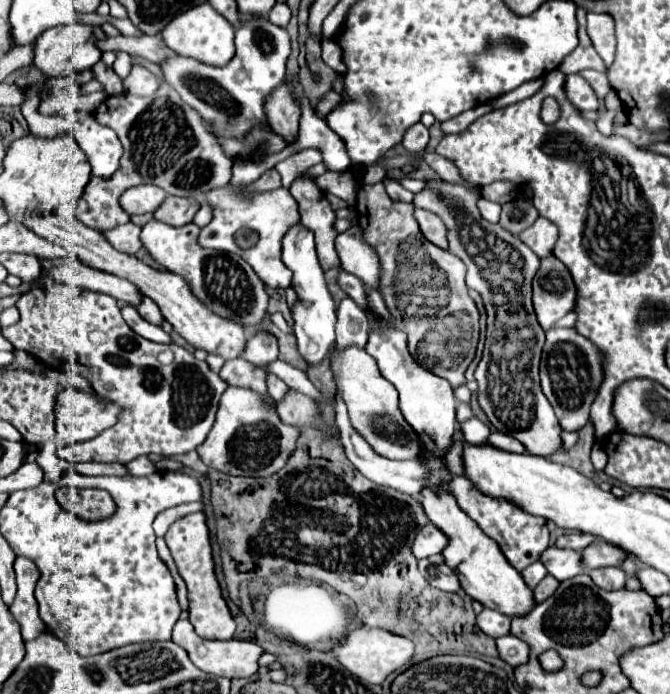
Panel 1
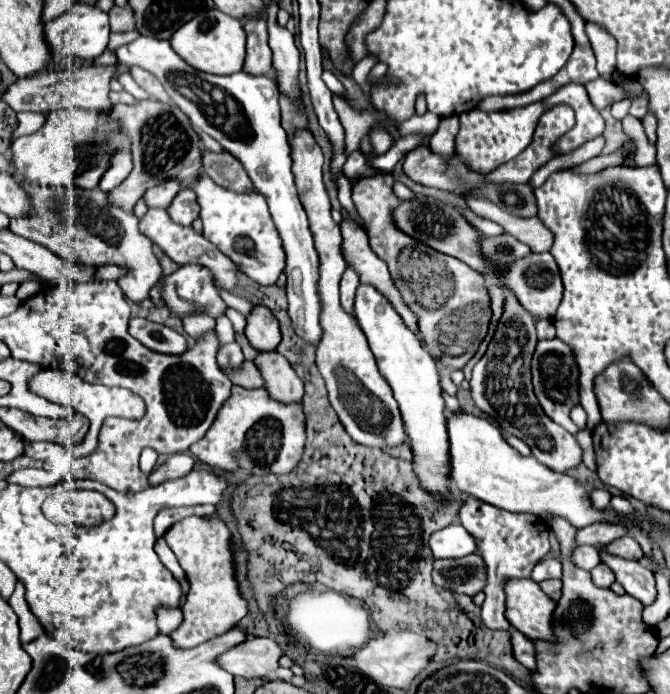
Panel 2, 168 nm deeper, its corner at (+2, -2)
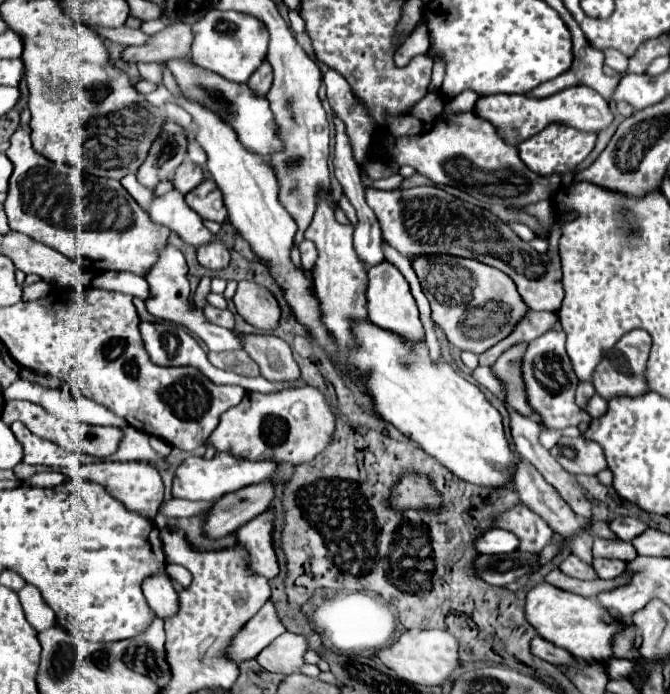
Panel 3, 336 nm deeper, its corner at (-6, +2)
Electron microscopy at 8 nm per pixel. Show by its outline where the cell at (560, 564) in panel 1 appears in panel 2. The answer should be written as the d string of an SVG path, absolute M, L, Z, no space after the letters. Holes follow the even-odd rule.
M579 546L579 548L575 548L573 554L571 554L571 562L573 562L577 568L589 572L589 570L593 570L593 568L601 562L601 558L599 558L599 552L597 552L593 546Z

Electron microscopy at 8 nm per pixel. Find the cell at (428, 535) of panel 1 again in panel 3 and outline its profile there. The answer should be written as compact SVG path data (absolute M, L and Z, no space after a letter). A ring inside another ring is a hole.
M497 528L483 534L475 546L481 554L507 554L519 548L519 540L517 536L513 536L513 532Z

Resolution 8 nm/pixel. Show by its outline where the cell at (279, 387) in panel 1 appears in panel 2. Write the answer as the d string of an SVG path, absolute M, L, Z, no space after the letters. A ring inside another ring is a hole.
M245 362L243 368L235 374L229 374L229 378L233 384L245 386L245 388L263 388L263 384L265 384L261 372L257 370L257 366L253 362Z

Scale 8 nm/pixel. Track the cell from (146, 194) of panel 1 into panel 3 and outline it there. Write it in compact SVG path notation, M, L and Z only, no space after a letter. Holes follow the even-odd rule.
M185 160L185 164L181 164L173 176L173 184L175 190L179 190L181 194L191 192L195 186L199 186L205 180L203 176L203 168L193 164L191 160Z

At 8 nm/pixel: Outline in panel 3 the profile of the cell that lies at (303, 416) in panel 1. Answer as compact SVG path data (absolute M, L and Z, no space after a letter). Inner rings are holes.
M237 332L237 336L241 336L241 344L243 350L257 362L257 366L261 368L261 376L271 380L271 382L281 382L281 380L297 380L299 374L299 366L293 360L291 348L289 344L285 344L281 338L273 336L273 334L241 334Z

